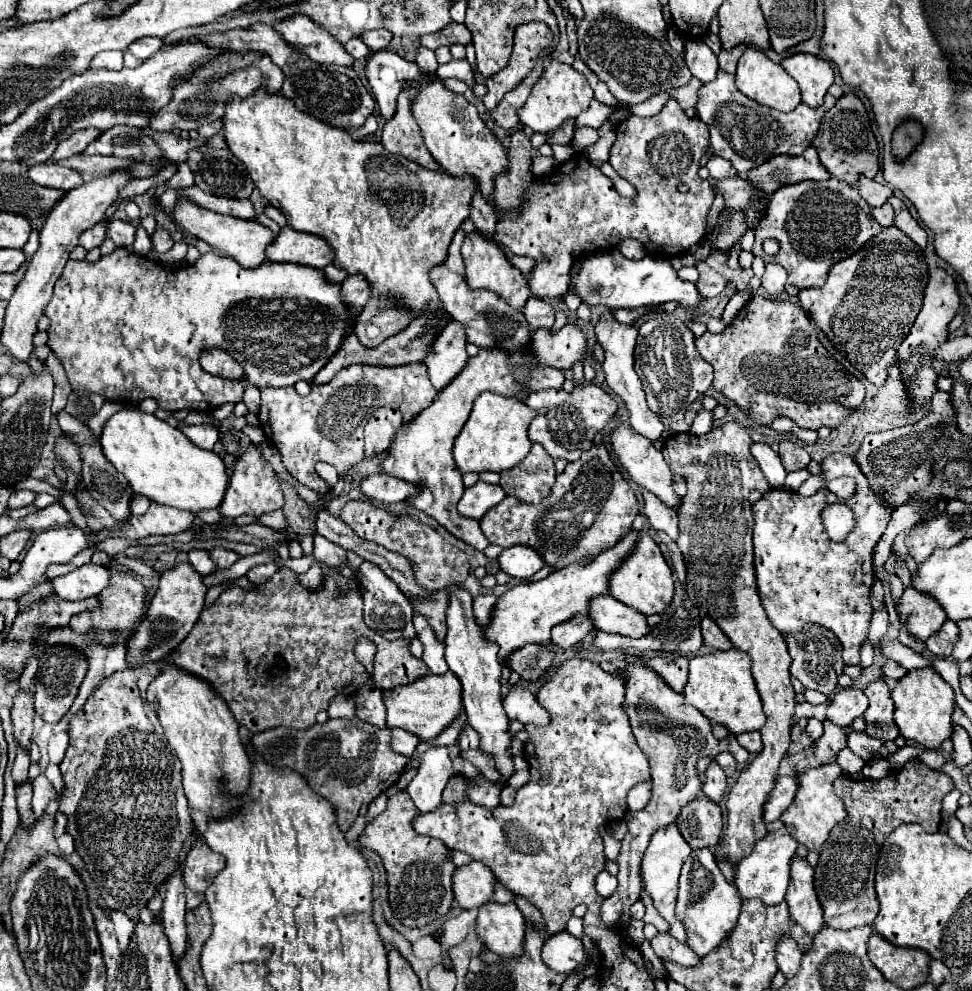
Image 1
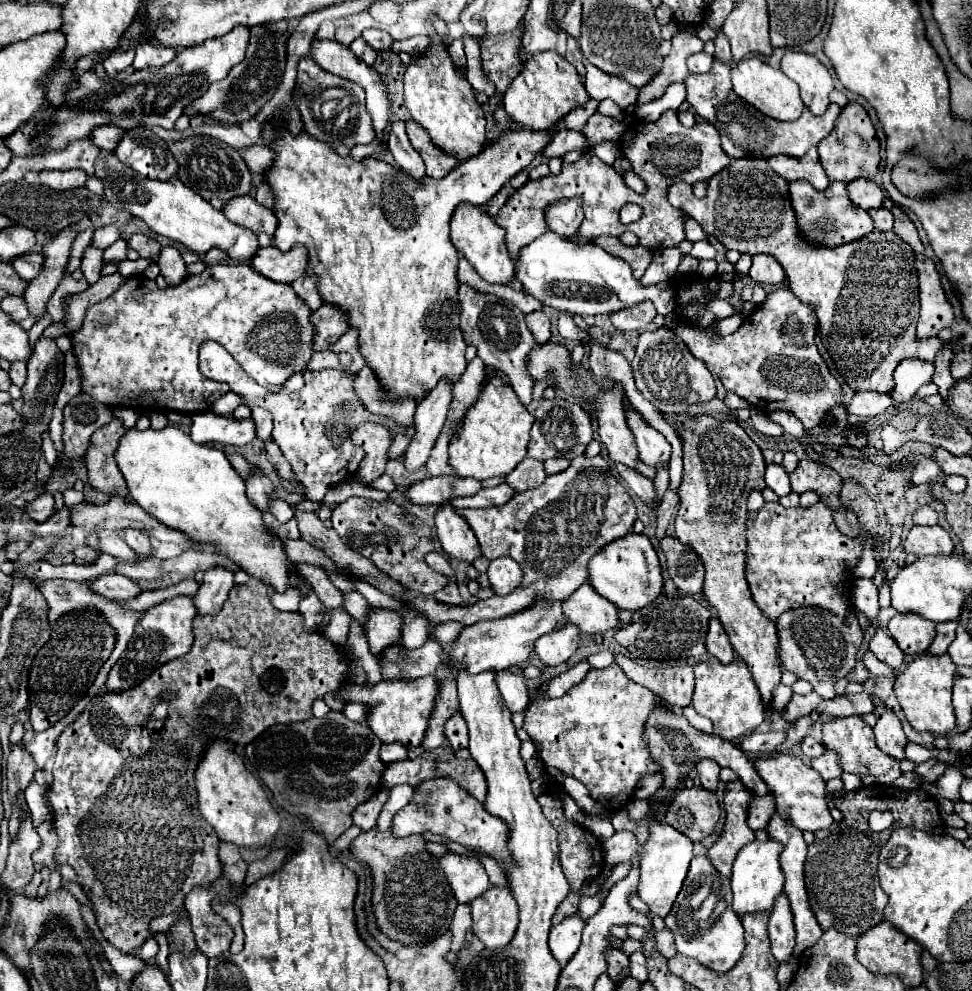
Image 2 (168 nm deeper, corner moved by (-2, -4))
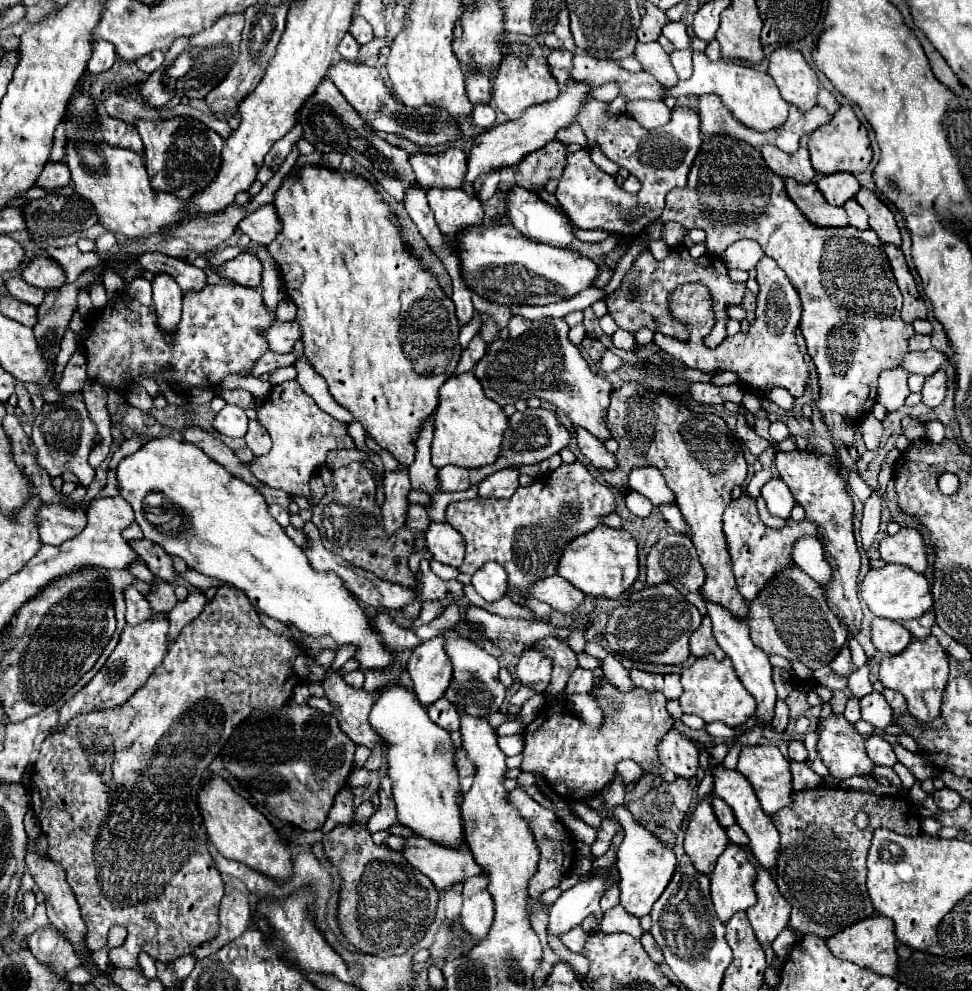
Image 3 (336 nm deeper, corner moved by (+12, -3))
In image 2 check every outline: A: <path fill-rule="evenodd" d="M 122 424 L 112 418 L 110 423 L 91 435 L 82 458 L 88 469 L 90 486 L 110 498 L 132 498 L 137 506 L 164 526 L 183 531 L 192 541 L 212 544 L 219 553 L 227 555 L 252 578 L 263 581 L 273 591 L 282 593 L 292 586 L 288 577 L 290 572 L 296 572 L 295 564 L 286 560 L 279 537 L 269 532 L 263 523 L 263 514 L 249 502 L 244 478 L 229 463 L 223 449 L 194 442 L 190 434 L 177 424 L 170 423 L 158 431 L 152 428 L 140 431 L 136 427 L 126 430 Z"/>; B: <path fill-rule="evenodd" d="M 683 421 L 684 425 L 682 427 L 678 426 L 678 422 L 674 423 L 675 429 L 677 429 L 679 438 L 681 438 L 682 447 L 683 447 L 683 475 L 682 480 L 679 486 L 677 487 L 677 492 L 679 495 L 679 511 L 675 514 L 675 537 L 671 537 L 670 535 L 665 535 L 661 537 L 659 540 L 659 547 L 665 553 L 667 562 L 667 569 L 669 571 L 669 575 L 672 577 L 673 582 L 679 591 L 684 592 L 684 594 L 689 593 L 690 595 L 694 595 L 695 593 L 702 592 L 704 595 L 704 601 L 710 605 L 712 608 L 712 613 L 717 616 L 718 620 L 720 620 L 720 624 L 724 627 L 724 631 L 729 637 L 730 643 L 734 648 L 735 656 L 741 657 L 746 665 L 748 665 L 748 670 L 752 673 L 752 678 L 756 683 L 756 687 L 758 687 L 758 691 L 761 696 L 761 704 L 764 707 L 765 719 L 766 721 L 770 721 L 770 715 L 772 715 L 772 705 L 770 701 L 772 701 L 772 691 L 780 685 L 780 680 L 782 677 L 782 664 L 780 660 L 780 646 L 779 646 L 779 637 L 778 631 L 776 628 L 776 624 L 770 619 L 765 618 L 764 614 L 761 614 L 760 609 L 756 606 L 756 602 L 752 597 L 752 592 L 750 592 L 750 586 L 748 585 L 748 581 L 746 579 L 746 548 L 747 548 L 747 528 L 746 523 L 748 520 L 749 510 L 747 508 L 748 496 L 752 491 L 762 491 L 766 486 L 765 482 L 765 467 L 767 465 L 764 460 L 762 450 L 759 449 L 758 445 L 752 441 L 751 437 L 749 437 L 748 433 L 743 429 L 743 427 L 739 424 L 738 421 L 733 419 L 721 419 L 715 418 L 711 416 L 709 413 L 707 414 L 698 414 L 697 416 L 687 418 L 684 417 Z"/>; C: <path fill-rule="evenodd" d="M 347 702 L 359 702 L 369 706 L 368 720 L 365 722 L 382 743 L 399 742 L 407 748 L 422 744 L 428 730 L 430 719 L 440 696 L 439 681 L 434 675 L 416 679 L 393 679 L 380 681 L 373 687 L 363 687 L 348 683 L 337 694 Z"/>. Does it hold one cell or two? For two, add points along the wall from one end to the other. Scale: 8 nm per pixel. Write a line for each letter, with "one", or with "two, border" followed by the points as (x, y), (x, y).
A: two, border (127, 430), (119, 438), (112, 451), (112, 455), (131, 497)
B: two, border (675, 538), (688, 546), (702, 564), (704, 574), (701, 591)
C: one

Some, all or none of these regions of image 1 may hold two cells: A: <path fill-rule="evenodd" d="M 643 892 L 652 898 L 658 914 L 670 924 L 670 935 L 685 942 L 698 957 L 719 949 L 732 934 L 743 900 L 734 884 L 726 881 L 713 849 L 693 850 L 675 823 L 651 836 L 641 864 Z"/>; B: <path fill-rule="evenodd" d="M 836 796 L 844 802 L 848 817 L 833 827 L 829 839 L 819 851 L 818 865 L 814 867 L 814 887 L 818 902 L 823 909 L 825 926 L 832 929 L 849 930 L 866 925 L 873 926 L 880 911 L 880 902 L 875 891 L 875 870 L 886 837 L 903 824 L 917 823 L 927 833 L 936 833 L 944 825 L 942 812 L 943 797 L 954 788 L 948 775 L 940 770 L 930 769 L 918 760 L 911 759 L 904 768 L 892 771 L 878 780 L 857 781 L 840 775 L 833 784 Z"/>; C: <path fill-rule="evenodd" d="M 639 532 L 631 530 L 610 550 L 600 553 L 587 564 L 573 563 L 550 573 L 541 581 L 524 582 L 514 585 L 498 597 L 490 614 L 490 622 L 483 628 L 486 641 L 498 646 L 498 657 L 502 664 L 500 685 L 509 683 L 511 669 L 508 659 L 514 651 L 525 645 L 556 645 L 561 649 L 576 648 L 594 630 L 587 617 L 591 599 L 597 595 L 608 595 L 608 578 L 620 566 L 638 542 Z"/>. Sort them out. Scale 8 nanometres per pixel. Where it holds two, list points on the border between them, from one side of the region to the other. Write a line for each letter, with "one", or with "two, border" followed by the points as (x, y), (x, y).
A: two, border (693, 850), (682, 863), (674, 907), (674, 915), (685, 932), (685, 942)
B: one
C: two, border (586, 616), (576, 615), (556, 624), (549, 632), (551, 642)

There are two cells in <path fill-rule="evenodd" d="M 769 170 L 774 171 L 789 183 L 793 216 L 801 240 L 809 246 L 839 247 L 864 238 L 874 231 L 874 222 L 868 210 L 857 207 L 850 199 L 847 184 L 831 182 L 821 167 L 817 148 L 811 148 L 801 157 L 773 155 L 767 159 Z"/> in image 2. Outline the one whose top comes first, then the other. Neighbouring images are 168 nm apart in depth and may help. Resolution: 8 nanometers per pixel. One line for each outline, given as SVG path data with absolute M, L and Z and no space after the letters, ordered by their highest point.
M811 148L801 157L789 155L773 155L767 159L769 170L774 171L790 183L791 181L806 180L818 191L824 191L830 186L830 179L821 167L817 148Z
M806 180L789 183L793 216L795 216L797 232L801 240L809 246L839 247L864 238L874 231L874 222L868 210L857 207L850 199L847 184L830 182L824 191L818 191Z

